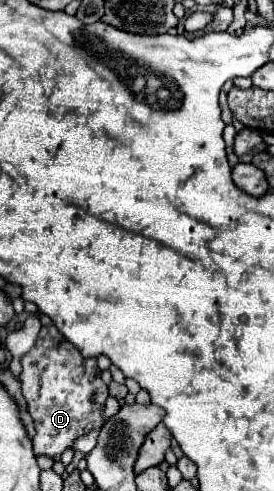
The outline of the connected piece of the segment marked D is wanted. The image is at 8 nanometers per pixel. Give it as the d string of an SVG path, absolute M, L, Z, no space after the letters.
M43 326L39 332L39 338L35 346L21 358L21 388L23 396L27 400L27 412L33 418L35 424L35 436L33 436L33 450L35 454L45 456L61 456L67 448L73 446L73 442L87 434L93 428L101 428L101 412L105 406L105 400L109 396L107 386L101 380L101 370L97 368L95 358L83 358L79 350L63 338L63 334L55 326Z

